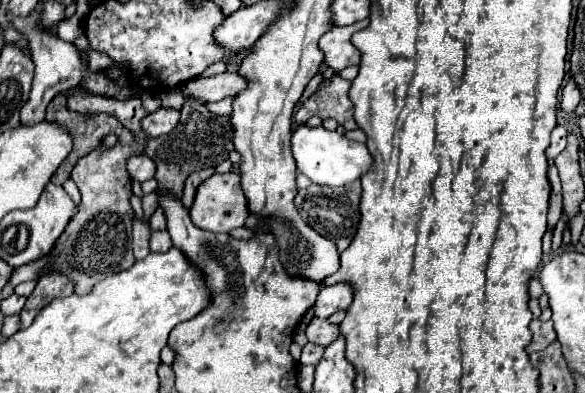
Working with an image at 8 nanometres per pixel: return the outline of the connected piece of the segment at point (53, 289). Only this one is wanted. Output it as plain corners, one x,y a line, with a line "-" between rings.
58,272
42,276
38,280
34,292
28,296
24,310
20,312
20,328
30,326
42,306
50,304
54,298
64,298
64,296
70,296
70,294
74,294
74,288
72,288
72,282
66,276
62,276

